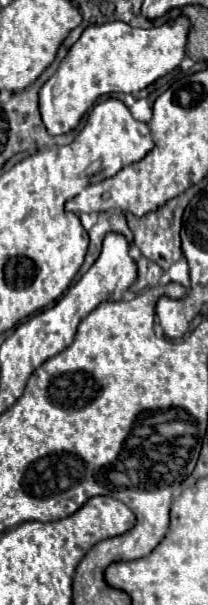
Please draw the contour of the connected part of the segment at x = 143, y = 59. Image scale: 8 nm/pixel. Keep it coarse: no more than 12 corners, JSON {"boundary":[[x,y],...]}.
{"boundary":[[189,18],[89,26],[39,92],[49,134],[185,58]]}

